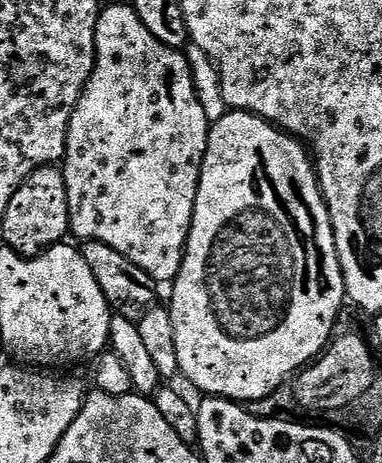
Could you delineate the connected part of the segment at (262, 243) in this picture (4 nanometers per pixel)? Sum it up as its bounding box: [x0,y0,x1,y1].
[169,110,347,404]

